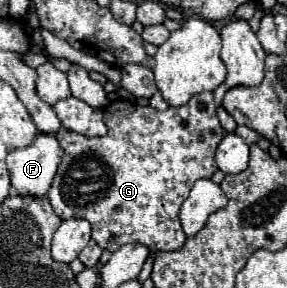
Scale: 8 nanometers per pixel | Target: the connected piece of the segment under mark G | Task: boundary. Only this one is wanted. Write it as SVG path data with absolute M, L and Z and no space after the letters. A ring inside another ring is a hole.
M199 93L195 97L191 97L191 101L183 107L169 107L167 111L155 111L153 107L149 105L135 105L133 101L113 101L109 103L105 109L103 109L103 121L109 129L109 133L105 137L79 137L79 133L73 133L73 131L67 131L67 129L61 129L55 137L59 139L59 145L63 147L65 155L63 155L63 161L59 165L59 171L55 175L55 181L53 181L53 187L49 189L47 193L47 199L53 207L53 211L61 217L61 219L71 219L71 217L79 217L79 219L87 219L91 223L91 237L93 241L97 241L99 247L103 249L109 249L109 251L115 251L119 249L121 245L125 243L141 243L149 249L155 251L175 251L175 249L181 249L181 245L185 243L185 233L181 229L181 223L179 223L179 207L181 203L185 201L185 197L189 195L193 183L197 179L209 179L215 171L217 171L217 165L215 165L215 149L219 145L219 141L223 139L223 127L219 125L219 117L217 117L217 107L213 103L213 93Z

